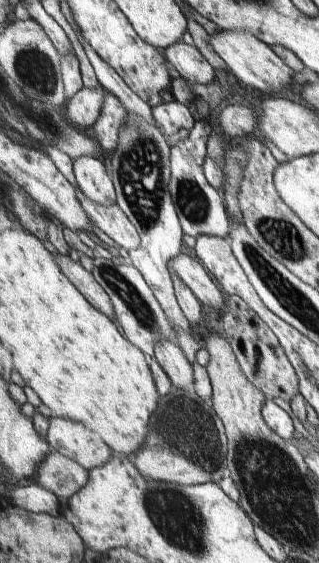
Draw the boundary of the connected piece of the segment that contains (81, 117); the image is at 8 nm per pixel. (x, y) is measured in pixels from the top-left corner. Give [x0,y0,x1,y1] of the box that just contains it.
[63,85,102,129]

